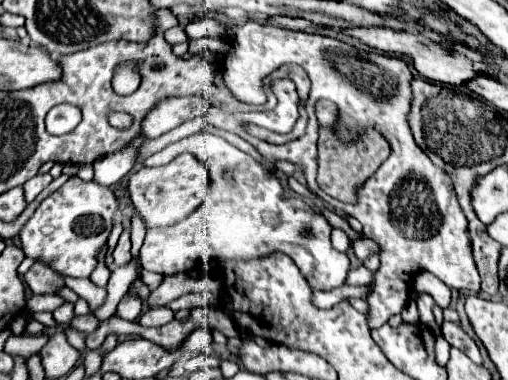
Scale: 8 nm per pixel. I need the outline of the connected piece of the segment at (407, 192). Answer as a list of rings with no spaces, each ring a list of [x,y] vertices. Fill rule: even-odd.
[[[245,22],[241,28],[237,28],[235,36],[237,36],[237,38],[235,38],[235,52],[233,52],[231,56],[227,56],[225,62],[223,62],[223,66],[225,66],[225,68],[223,68],[223,84],[231,90],[231,94],[233,94],[237,100],[241,100],[241,102],[249,102],[249,104],[265,104],[265,102],[267,102],[267,96],[265,96],[263,80],[265,80],[271,72],[275,72],[277,68],[281,68],[281,66],[285,66],[285,64],[299,64],[299,66],[307,72],[307,76],[309,76],[309,80],[311,80],[311,94],[309,94],[309,102],[307,102],[307,114],[309,114],[309,126],[307,126],[307,132],[305,132],[301,138],[297,138],[297,140],[293,140],[293,142],[287,142],[287,144],[281,144],[281,146],[277,146],[277,144],[267,144],[267,142],[263,142],[263,144],[253,144],[253,146],[255,146],[255,148],[257,148],[269,162],[275,162],[275,160],[291,160],[291,162],[295,162],[295,164],[301,164],[303,170],[305,170],[305,178],[307,178],[309,190],[311,190],[313,194],[317,194],[319,198],[323,198],[325,202],[329,202],[331,206],[335,206],[335,208],[347,212],[349,216],[357,218],[357,220],[363,224],[363,234],[365,234],[367,238],[375,240],[377,244],[381,244],[381,254],[379,254],[379,258],[381,258],[381,266],[379,266],[379,270],[375,272],[375,288],[373,288],[373,292],[371,292],[369,298],[367,298],[367,304],[369,304],[369,312],[367,312],[367,316],[369,316],[371,328],[379,328],[379,326],[383,326],[393,314],[397,314],[397,312],[403,310],[403,306],[407,304],[407,300],[409,300],[409,296],[411,296],[411,280],[413,280],[413,274],[419,272],[419,270],[429,270],[429,272],[433,272],[439,280],[447,282],[447,284],[449,284],[451,288],[455,288],[455,290],[469,290],[469,292],[477,294],[477,292],[479,292],[479,286],[481,286],[481,276],[479,276],[479,270],[477,270],[477,264],[475,264],[475,258],[473,258],[473,248],[471,248],[471,240],[469,240],[469,232],[467,232],[467,218],[465,218],[465,214],[463,214],[463,210],[461,210],[461,206],[459,206],[457,194],[453,192],[451,178],[449,178],[449,174],[447,174],[445,170],[441,170],[439,166],[435,166],[435,164],[429,160],[429,156],[415,144],[413,134],[411,134],[411,128],[409,128],[409,110],[411,110],[411,100],[413,100],[413,94],[411,94],[413,72],[411,72],[409,64],[407,64],[403,58],[393,58],[393,56],[387,56],[387,54],[359,52],[357,48],[353,48],[353,46],[349,46],[349,44],[345,44],[345,42],[341,42],[341,40],[335,40],[335,38],[327,38],[327,36],[319,36],[319,34],[307,34],[307,32],[295,32],[295,30],[285,30],[285,28],[277,28],[277,26],[263,26],[263,24],[257,24],[257,22]],[[319,100],[331,100],[331,102],[335,102],[338,106],[340,116],[342,116],[341,123],[345,124],[345,126],[356,126],[356,129],[361,129],[361,133],[357,131],[349,133],[343,126],[341,126],[340,131],[337,132],[344,140],[356,140],[359,134],[362,134],[365,131],[365,128],[375,126],[375,130],[377,130],[377,132],[389,142],[389,146],[391,146],[391,156],[387,158],[387,162],[383,162],[383,164],[379,166],[379,170],[377,170],[377,172],[363,184],[363,188],[359,188],[359,192],[357,192],[359,202],[357,202],[355,206],[351,206],[351,204],[341,204],[339,200],[327,196],[327,194],[319,188],[319,184],[317,184],[317,168],[319,168],[319,164],[317,164],[317,126],[319,126],[319,124],[317,124],[317,116],[315,116],[315,104],[317,104]]]

